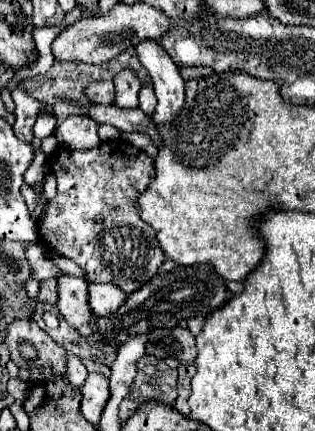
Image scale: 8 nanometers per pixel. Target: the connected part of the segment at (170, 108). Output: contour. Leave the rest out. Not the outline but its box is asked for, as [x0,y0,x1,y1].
[135,41,185,125]

